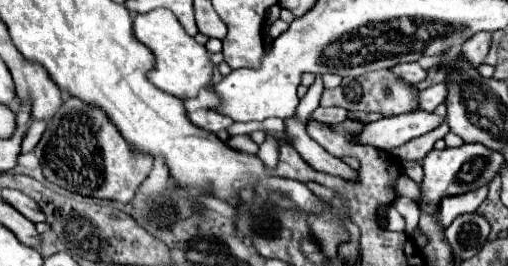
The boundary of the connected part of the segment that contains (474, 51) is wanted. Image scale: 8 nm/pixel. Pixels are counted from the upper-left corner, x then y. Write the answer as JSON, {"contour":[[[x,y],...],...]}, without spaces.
{"contour":[[[477,33],[461,47],[461,57],[465,57],[465,61],[469,61],[473,67],[479,67],[489,51],[489,45],[491,33]]]}

